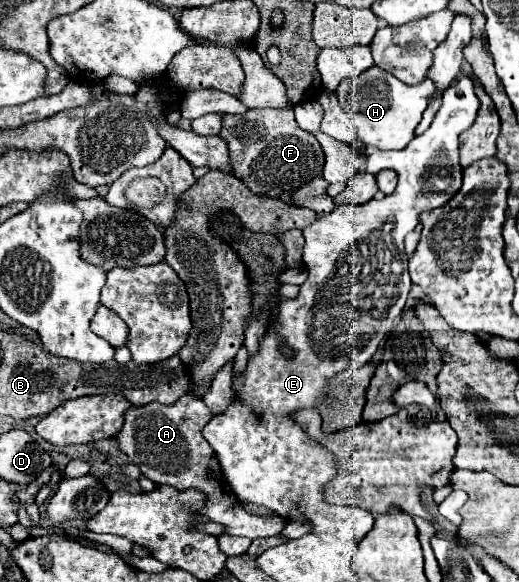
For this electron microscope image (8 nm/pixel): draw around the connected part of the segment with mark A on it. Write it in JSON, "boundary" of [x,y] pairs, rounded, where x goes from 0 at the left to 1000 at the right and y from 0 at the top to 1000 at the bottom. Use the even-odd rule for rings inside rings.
{"boundary":[[[356,677],[337,694],[306,694],[291,691],[279,698],[252,698],[241,708],[241,725],[233,742],[222,749],[229,773],[237,773],[256,797],[264,797],[287,825],[303,832],[329,835],[337,842],[383,842],[395,852],[395,866],[383,883],[407,897],[430,904],[430,918],[445,921],[472,921],[472,924],[511,924],[511,921],[538,921],[541,911],[553,904],[553,893],[538,887],[499,887],[480,883],[468,866],[449,852],[449,842],[437,835],[418,780],[407,773],[403,759],[391,753],[387,739],[407,722],[403,701],[376,680]]]}

